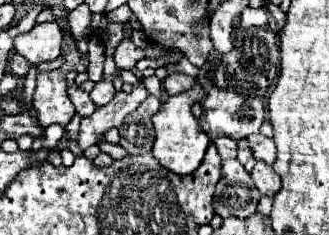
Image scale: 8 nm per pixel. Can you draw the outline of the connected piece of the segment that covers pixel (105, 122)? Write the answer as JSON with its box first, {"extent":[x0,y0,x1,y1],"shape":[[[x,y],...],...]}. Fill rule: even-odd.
{"extent":[77,81,149,151],"shape":[[[139,81],[133,87],[131,93],[119,91],[107,105],[99,107],[93,115],[89,115],[81,121],[81,129],[79,129],[79,135],[77,135],[77,145],[83,151],[91,145],[97,145],[109,129],[123,125],[125,117],[129,113],[133,113],[143,99],[147,99],[147,93],[149,91],[143,85],[143,81]]]}

